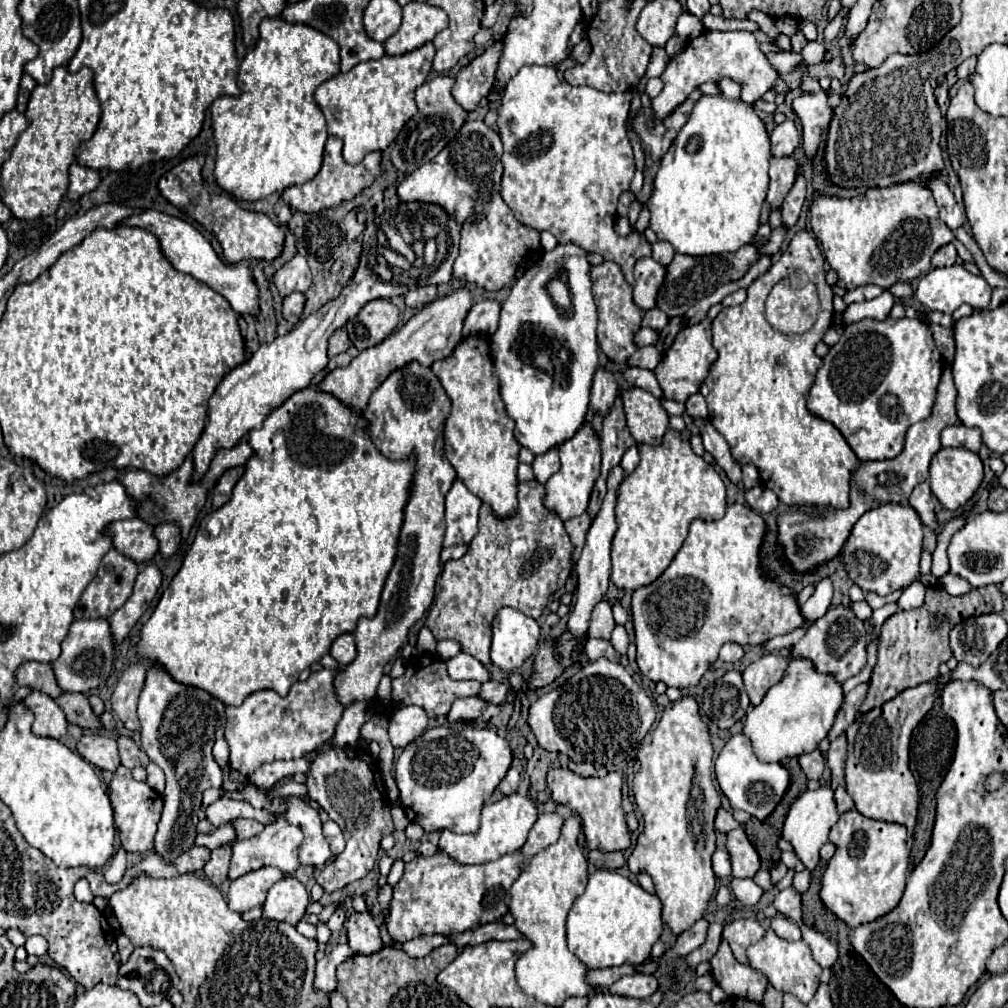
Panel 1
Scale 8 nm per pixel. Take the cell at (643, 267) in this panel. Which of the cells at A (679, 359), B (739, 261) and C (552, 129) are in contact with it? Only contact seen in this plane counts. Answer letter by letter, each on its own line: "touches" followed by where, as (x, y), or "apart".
A: apart
B: touches (661, 285)
C: touches (633, 267)

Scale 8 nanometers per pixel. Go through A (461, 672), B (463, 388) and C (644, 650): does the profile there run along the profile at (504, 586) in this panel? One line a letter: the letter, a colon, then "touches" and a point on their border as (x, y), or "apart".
A: touches (474, 657)
B: touches (508, 516)
C: apart

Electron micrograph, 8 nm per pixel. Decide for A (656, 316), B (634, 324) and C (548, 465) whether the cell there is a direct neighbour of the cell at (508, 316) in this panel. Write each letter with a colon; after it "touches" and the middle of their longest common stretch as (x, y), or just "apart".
A: apart
B: touches (595, 306)
C: touches (545, 451)

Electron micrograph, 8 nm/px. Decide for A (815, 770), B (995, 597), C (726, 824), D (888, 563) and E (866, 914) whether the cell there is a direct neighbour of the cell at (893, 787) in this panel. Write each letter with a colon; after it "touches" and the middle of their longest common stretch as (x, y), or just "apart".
A: apart
B: touches (897, 695)
C: apart
D: apart
E: touches (883, 820)

